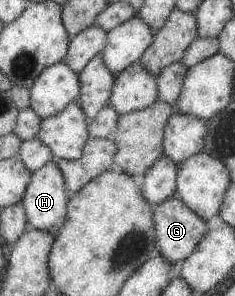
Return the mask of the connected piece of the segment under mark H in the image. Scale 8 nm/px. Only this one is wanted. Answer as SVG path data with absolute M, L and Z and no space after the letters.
M50 161L32 172L19 201L28 227L54 236L63 224L69 196L62 172L54 162Z

